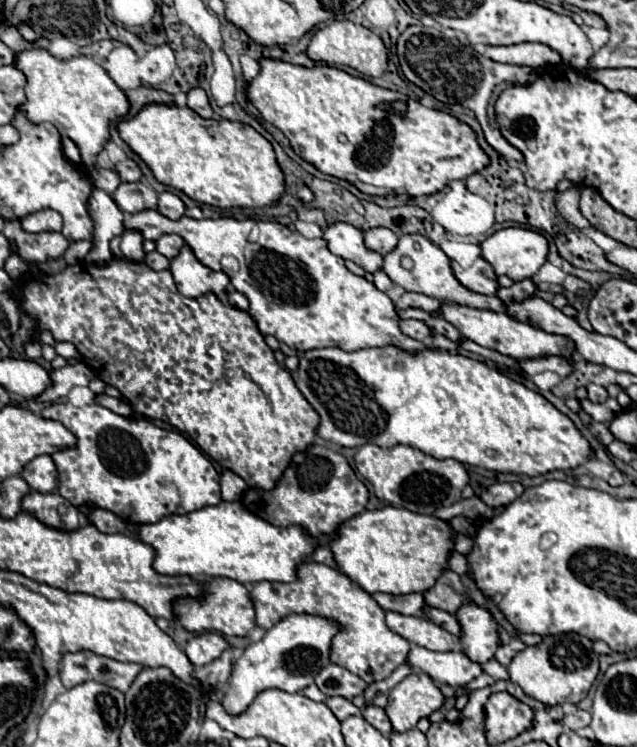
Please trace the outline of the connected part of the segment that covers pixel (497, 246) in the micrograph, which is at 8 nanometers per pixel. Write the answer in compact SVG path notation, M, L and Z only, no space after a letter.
M505 228L497 230L493 236L489 236L483 244L483 258L493 266L497 276L509 276L513 282L521 282L525 278L533 278L543 262L547 260L547 240L543 234L525 230L525 228Z

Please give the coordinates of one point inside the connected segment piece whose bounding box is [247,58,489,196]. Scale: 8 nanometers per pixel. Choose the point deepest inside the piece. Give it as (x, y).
(393, 145)

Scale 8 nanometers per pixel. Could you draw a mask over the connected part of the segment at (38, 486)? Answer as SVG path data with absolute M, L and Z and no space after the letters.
M37 456L31 460L21 474L27 484L37 492L55 492L57 490L57 468L51 456Z

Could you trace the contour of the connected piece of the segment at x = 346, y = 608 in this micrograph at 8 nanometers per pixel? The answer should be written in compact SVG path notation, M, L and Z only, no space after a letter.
M305 560L297 568L295 582L253 584L249 594L255 606L255 624L263 630L273 628L283 616L293 612L317 614L337 620L343 626L343 630L333 638L331 662L345 666L349 672L355 672L359 678L363 678L369 684L389 678L391 672L405 662L407 652L411 648L411 644L405 638L387 628L385 612L379 608L379 604L375 604L375 600L365 590L361 590L347 576L325 564Z

